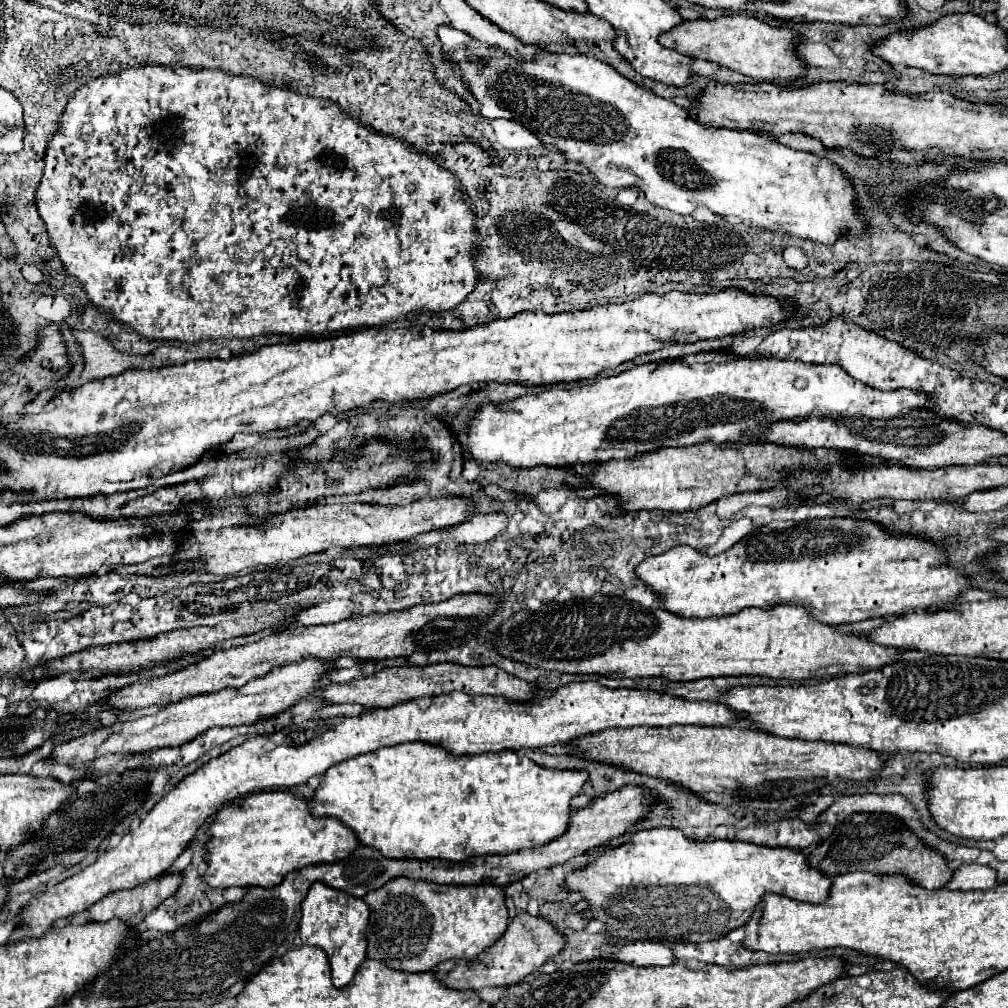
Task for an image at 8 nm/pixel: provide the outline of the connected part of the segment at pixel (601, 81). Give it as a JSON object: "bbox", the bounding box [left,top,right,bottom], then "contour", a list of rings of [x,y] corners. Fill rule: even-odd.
{"bbox":[438,26,866,244],"contour":[[[438,26],[438,40],[442,52],[462,76],[462,82],[470,88],[472,96],[480,104],[480,114],[488,120],[506,118],[516,120],[524,128],[536,134],[544,146],[556,148],[566,160],[584,164],[602,186],[640,186],[646,198],[676,214],[692,214],[698,204],[706,204],[720,216],[736,216],[742,222],[790,234],[798,238],[816,240],[822,244],[834,244],[838,236],[850,232],[864,236],[866,226],[854,206],[854,188],[848,186],[844,172],[826,158],[818,158],[810,152],[800,152],[770,140],[764,134],[740,132],[728,128],[706,128],[700,122],[686,116],[686,110],[670,100],[658,98],[646,88],[636,86],[632,80],[618,74],[610,64],[586,56],[568,52],[546,52],[532,60],[514,58],[502,48],[484,46],[470,34],[452,26]]]}

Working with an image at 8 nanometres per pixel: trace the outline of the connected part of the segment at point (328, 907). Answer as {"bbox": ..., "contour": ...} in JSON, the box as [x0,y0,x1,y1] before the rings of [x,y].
{"bbox":[300,882,370,988],"contour":[[[322,882],[312,884],[308,896],[302,902],[302,920],[300,920],[300,938],[302,944],[318,946],[326,952],[332,966],[332,984],[336,988],[346,986],[362,960],[366,958],[366,926],[370,910],[362,898],[354,898],[346,892],[330,888]]]}

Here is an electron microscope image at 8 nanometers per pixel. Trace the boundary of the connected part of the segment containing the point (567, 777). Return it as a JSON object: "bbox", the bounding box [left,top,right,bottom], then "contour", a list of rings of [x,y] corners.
{"bbox":[310,742,586,864],"contour":[[[404,742],[330,766],[310,798],[310,814],[314,818],[338,818],[352,828],[360,844],[378,848],[382,856],[416,860],[442,858],[456,864],[470,856],[540,848],[542,844],[548,844],[548,840],[562,836],[570,820],[570,800],[578,794],[584,782],[586,772],[548,770],[534,764],[530,758],[520,758],[512,750],[452,756],[434,744]]]}

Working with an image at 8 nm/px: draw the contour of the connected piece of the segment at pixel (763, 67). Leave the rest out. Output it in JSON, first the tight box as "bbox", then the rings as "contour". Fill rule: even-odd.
{"bbox":[660,14,806,82],"contour":[[[746,14],[720,16],[716,20],[704,20],[704,18],[684,20],[684,24],[678,24],[670,32],[662,32],[660,36],[660,44],[670,50],[676,50],[690,58],[716,62],[756,82],[794,80],[796,76],[802,76],[806,70],[806,64],[798,60],[794,52],[796,42],[798,42],[796,32],[788,28],[776,28],[776,26],[764,24],[762,20]]]}

